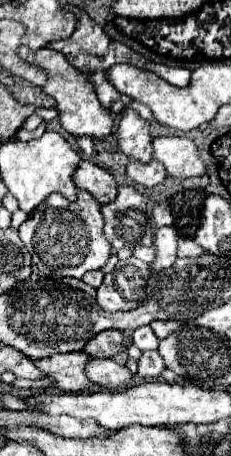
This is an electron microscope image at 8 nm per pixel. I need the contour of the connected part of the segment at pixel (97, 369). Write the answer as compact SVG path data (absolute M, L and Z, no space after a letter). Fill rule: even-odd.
M92 359L86 367L88 379L94 383L106 387L106 389L120 389L126 387L126 383L132 379L132 373L124 367L114 363L112 359Z

